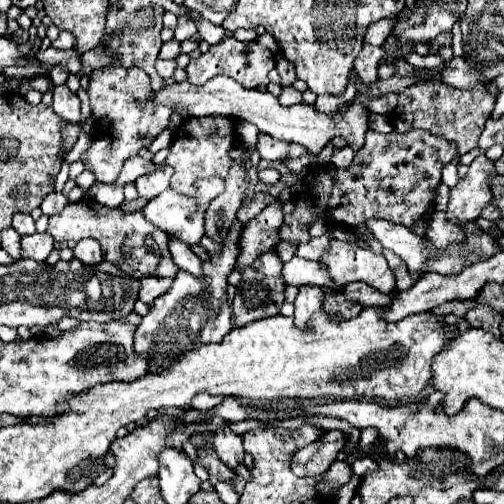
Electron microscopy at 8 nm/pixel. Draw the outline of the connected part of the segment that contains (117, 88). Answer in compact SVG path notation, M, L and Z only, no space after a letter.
M107 67L93 71L89 77L89 105L95 123L107 127L109 133L95 135L91 147L81 155L85 169L89 169L97 181L113 183L129 157L135 157L141 149L147 149L153 139L167 129L171 123L173 109L165 105L157 105L153 101L153 91L149 85L149 77L141 69L123 69L123 67Z

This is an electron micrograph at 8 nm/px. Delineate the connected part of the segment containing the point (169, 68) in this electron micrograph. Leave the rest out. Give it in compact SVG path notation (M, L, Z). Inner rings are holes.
M175 59L157 60L157 65L156 65L157 73L162 78L171 78L174 74L176 67L177 67L177 63Z

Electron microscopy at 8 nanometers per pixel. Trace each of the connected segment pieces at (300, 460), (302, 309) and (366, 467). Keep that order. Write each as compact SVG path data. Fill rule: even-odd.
M327 431L317 443L303 447L293 457L291 469L297 477L315 477L325 473L337 459L337 453L347 445L347 435L343 431Z
M301 285L295 299L295 323L305 329L311 311L321 311L321 305L323 305L323 289L317 285Z
M369 457L357 459L357 461L353 463L353 473L355 473L359 479L363 479L363 475L365 475L367 471L375 471L375 469L377 469L377 463L375 463L373 459L369 459Z

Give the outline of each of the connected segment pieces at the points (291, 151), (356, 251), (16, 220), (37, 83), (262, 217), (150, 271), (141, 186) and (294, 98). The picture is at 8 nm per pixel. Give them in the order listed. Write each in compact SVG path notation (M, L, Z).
M259 133L257 151L259 151L261 159L267 159L267 161L294 159L306 152L305 148L299 144L277 141L277 139L273 139L271 135L265 135L265 133Z
M333 239L321 263L327 265L329 275L341 285L363 281L383 293L395 291L395 277L383 256L357 247L355 243Z
M17 213L17 215L13 215L13 229L25 231L25 233L19 233L19 235L31 235L31 231L35 231L35 221L33 221L31 215Z
M37 75L37 77L33 77L29 83L21 85L21 87L17 89L17 93L21 93L21 95L23 95L27 89L37 89L37 91L45 93L49 87L51 87L51 81L49 81L49 77L41 77L41 75Z
M275 201L267 205L255 219L251 219L241 235L241 253L237 259L237 271L243 271L265 251L271 251L279 243L279 229L283 225L283 203Z
M81 199L77 203L69 203L61 213L49 217L47 233L55 239L55 243L69 241L69 239L79 241L83 237L93 237L101 241L105 259L115 263L119 269L123 269L135 279L175 277L179 271L179 267L173 263L167 249L167 241L169 241L167 233L163 233L157 225L145 219L143 211L123 213L119 207L109 209L109 207L99 205L95 199Z
M163 163L157 165L153 173L143 175L143 177L139 177L139 179L135 181L139 195L141 195L141 197L147 197L147 199L157 197L161 191L169 189L169 179L171 179L171 175L173 175L173 169L171 169L171 167L167 167L167 165L163 165Z
M283 87L283 93L281 93L281 97L279 97L279 103L283 103L283 105L295 105L295 103L301 103L303 99L301 99L301 93L295 89L295 87Z

